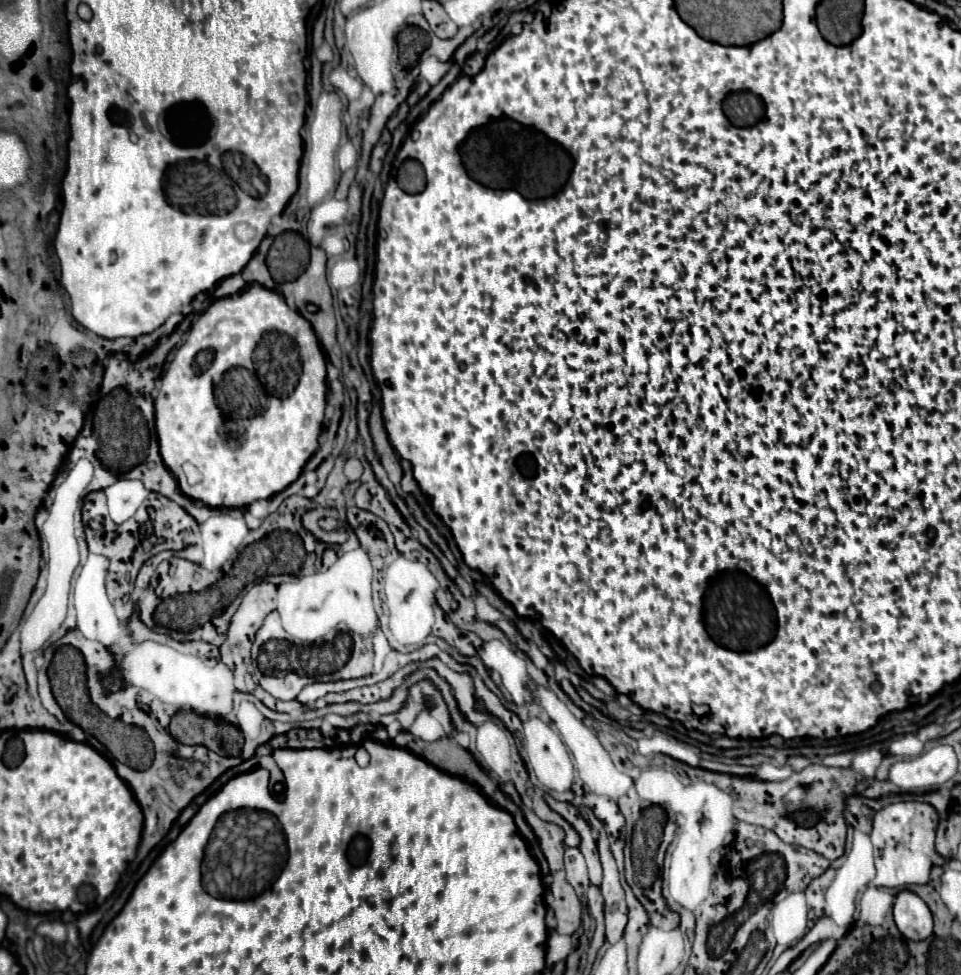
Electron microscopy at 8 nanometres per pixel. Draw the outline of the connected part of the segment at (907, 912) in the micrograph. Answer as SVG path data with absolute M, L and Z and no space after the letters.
M901 891L895 897L893 915L899 931L911 941L923 941L933 933L933 919L927 903L911 891Z

